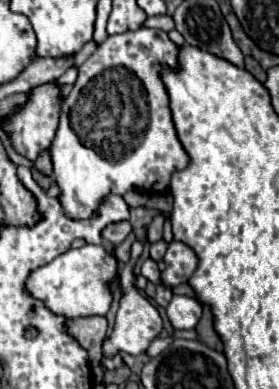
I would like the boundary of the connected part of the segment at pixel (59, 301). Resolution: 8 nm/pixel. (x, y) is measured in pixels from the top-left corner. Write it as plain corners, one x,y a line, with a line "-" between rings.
87,244
83,248
71,248
57,256
47,266
37,268
27,282
27,290
45,302
55,314
67,318
77,316
103,316
109,312
113,302
113,282
119,280
119,258
107,246

